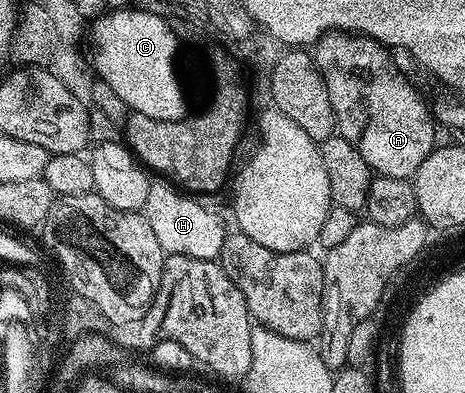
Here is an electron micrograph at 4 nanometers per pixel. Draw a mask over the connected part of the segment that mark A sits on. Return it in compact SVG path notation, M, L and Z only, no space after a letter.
M331 32L312 47L312 57L328 88L337 133L364 156L375 175L413 179L436 148L436 119L414 86L390 59L391 51L365 34Z

